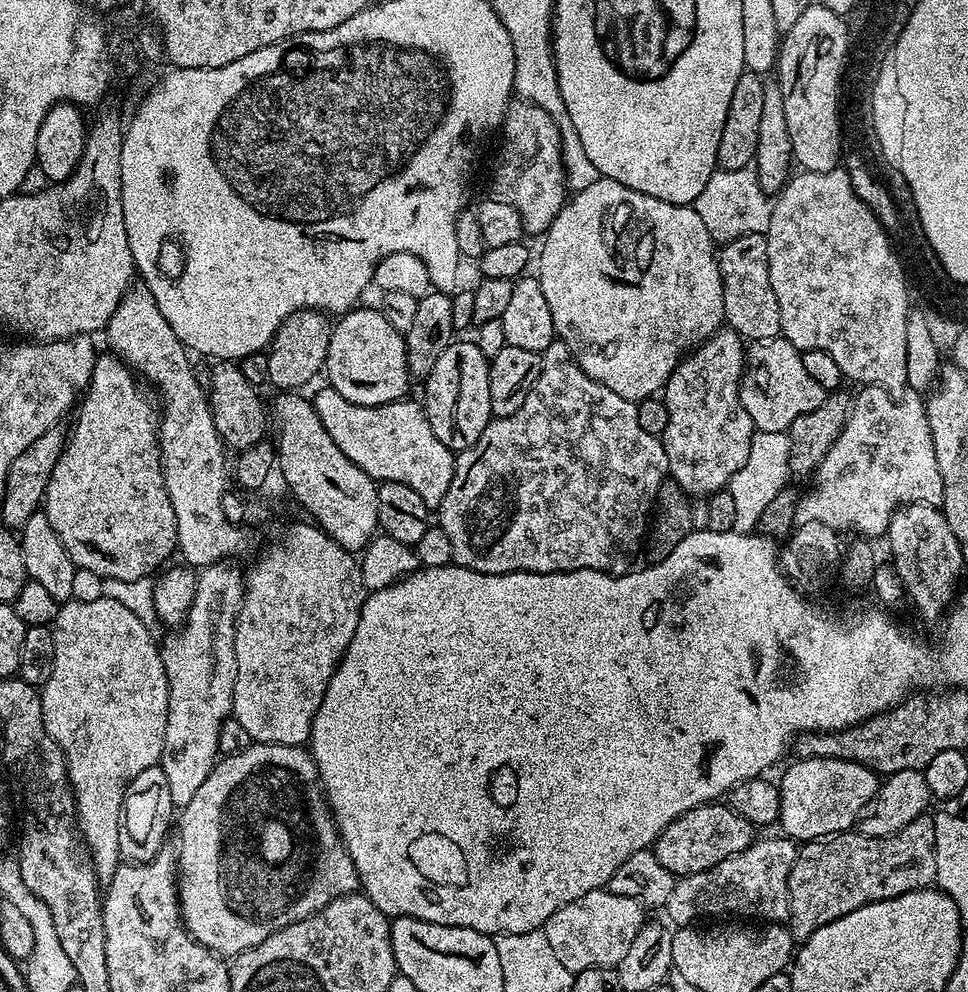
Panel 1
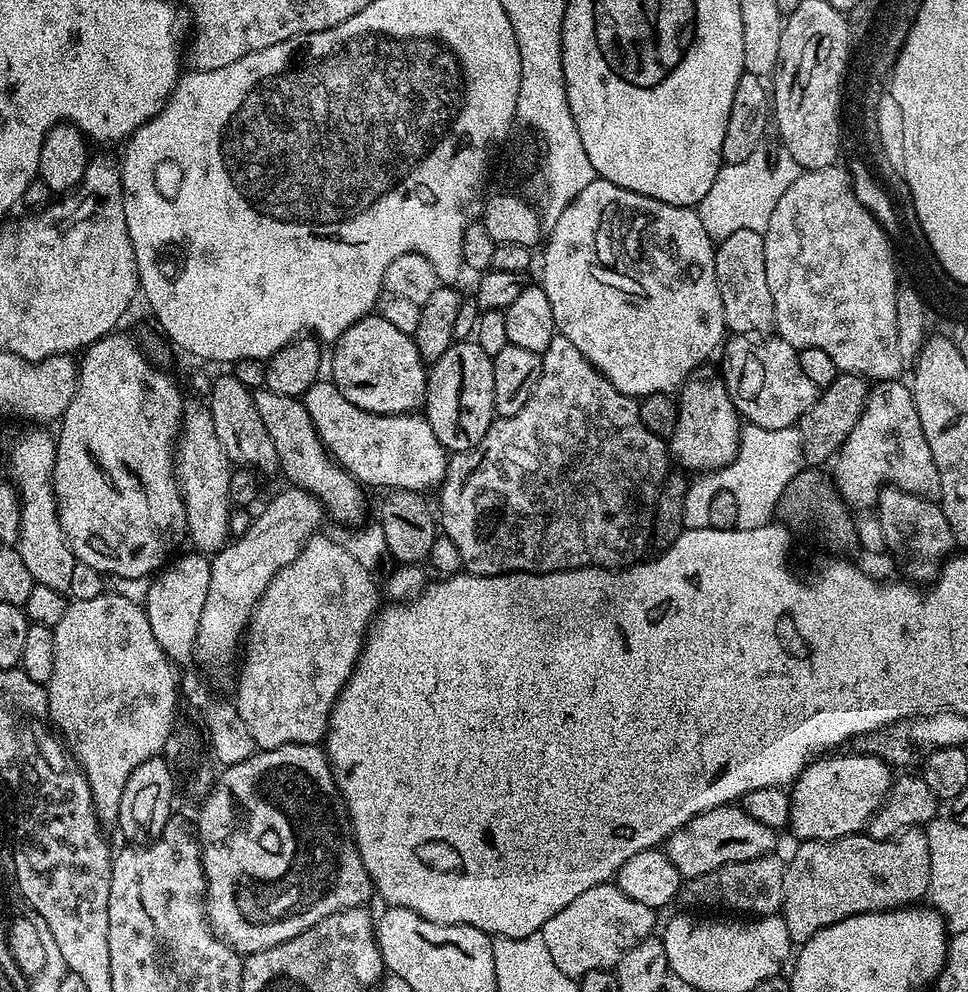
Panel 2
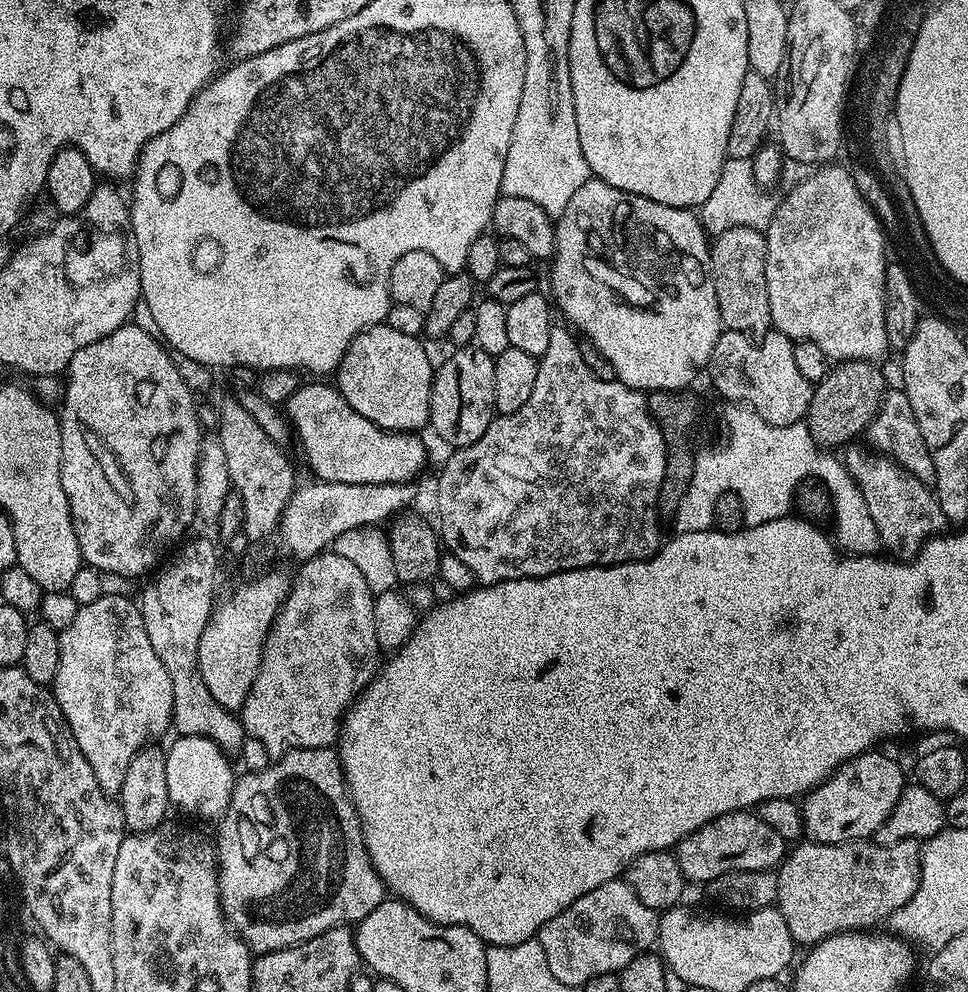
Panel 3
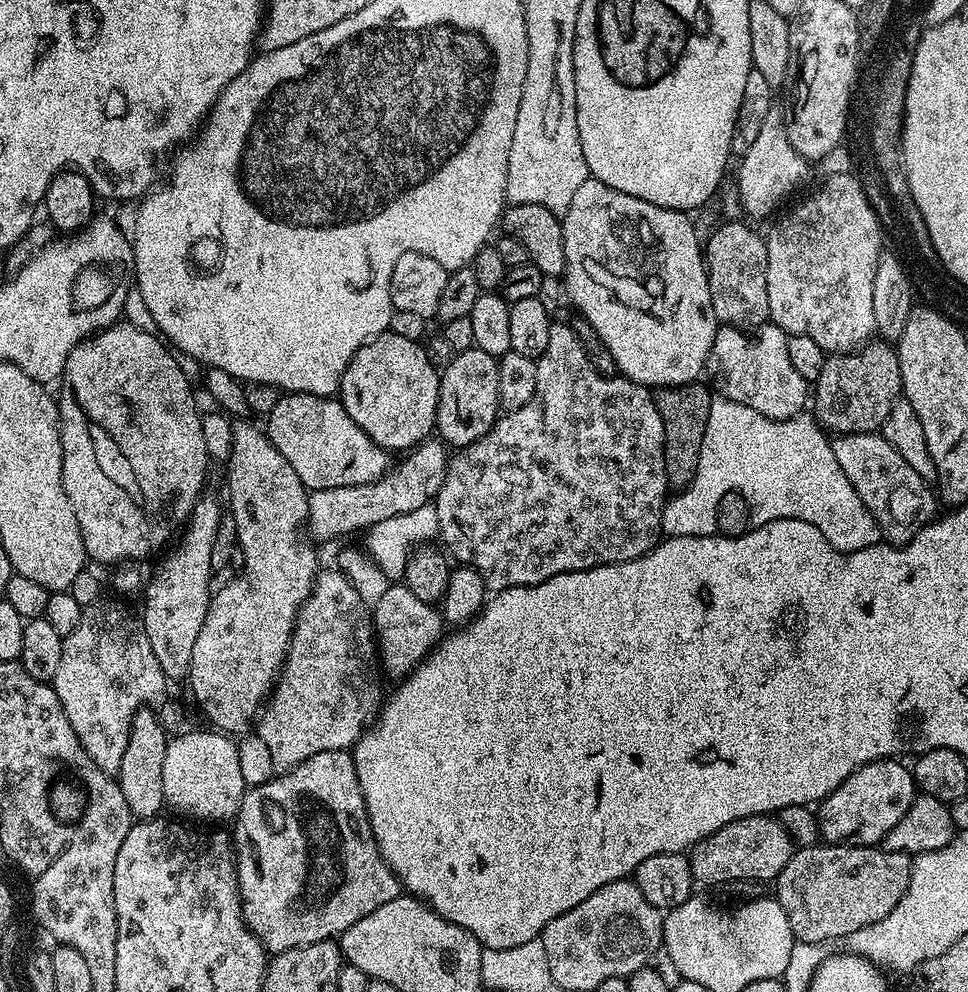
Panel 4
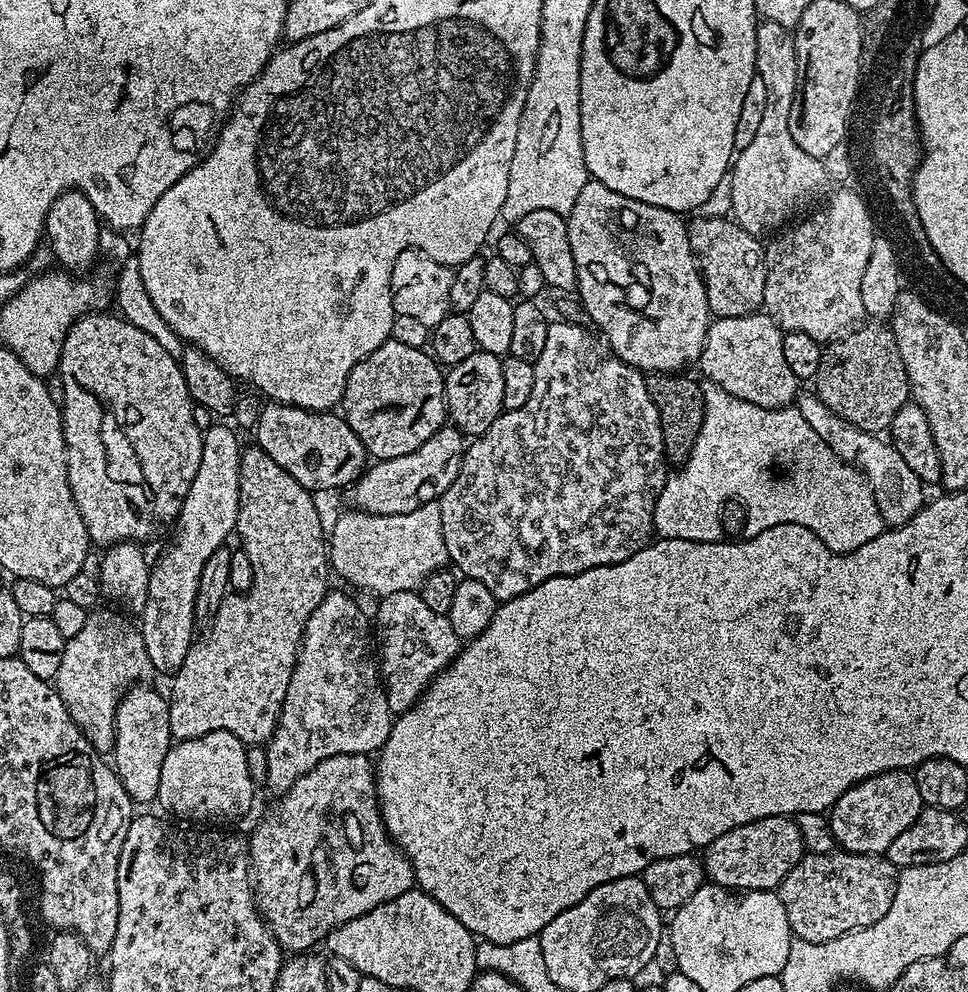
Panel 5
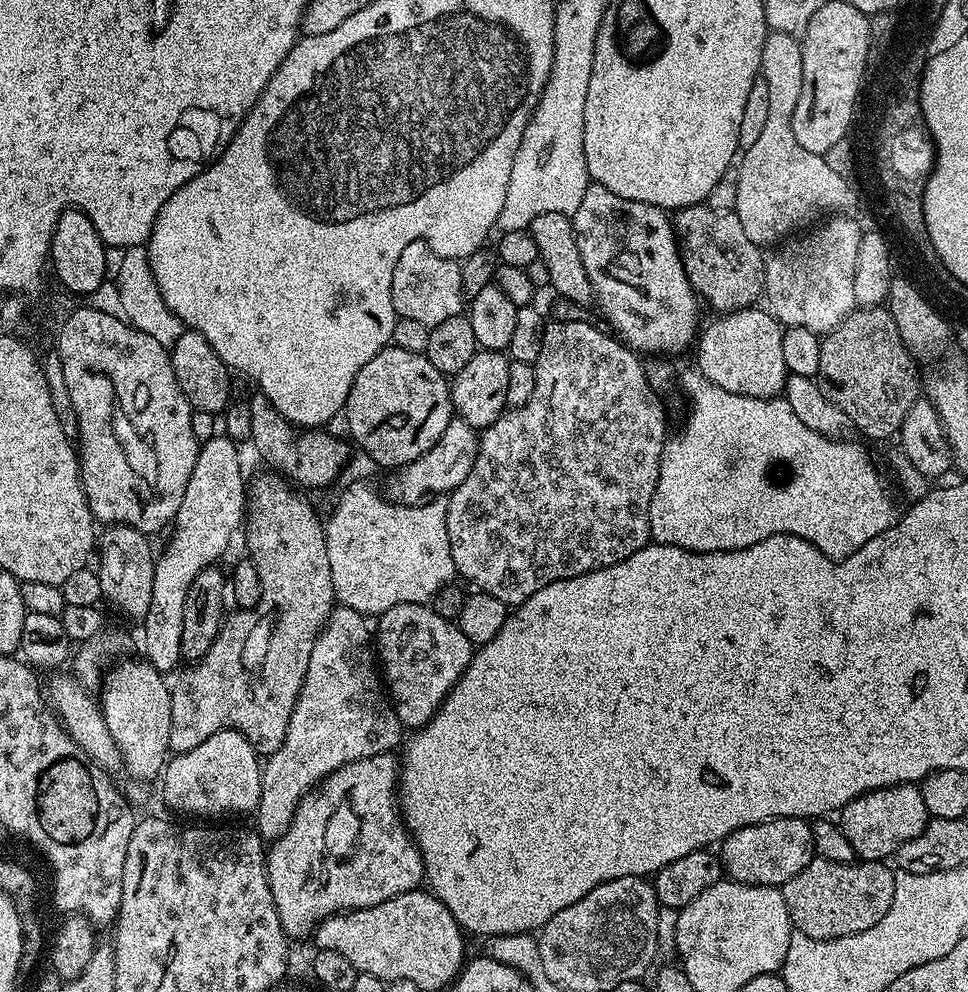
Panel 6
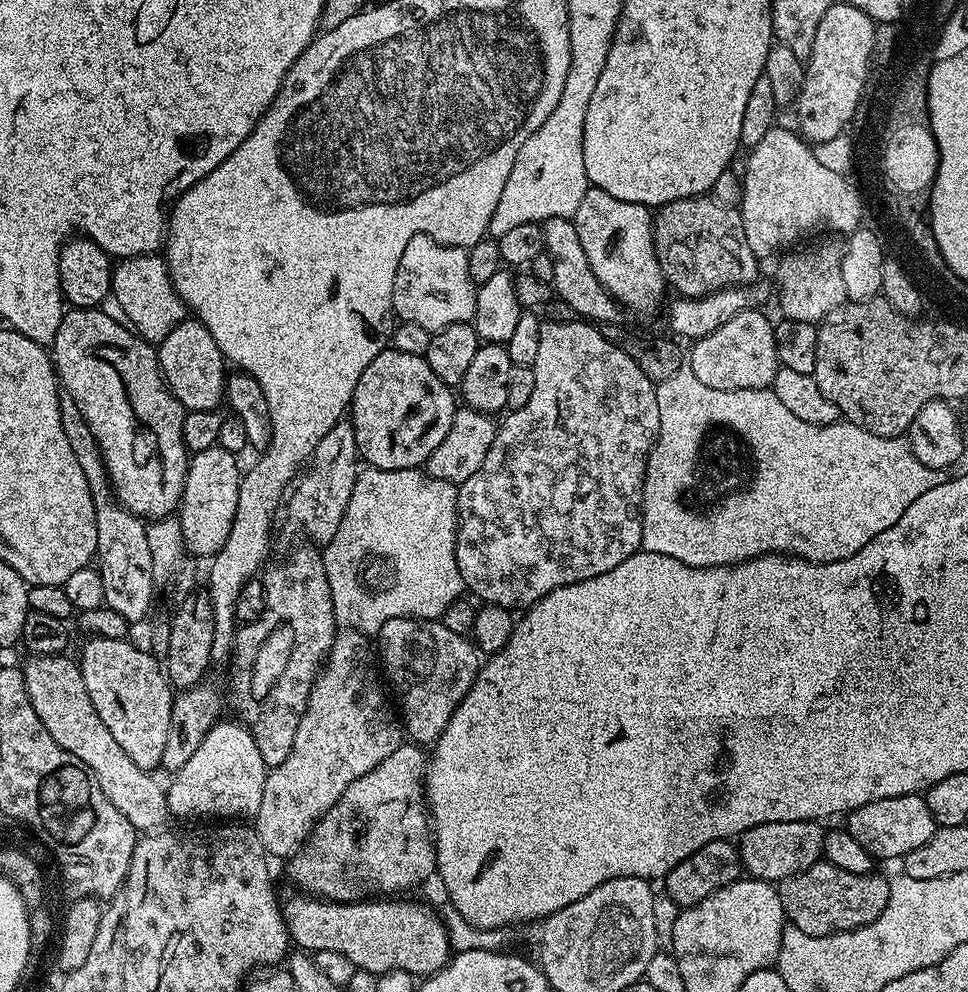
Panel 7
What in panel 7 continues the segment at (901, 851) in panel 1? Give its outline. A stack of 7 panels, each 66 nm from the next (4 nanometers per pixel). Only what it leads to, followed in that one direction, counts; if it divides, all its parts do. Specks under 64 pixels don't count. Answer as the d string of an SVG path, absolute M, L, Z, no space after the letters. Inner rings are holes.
M827 862L812 864L805 872L788 877L779 885L787 923L811 936L829 936L874 922L882 910L886 910L889 885L887 879L876 875L850 874L850 870L842 870Z

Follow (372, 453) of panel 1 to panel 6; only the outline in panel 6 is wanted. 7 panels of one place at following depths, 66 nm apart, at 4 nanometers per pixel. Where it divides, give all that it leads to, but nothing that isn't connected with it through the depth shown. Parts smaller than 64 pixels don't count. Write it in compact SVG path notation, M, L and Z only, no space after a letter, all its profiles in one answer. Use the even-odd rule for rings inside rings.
M253 396L253 400L247 401L252 431L250 444L251 447L256 447L257 454L268 463L265 465L295 482L301 489L322 488L334 483L336 475L343 470L344 463L348 460L349 445L344 445L338 437L324 432L328 430L293 430L282 418L282 414L273 410L265 396Z

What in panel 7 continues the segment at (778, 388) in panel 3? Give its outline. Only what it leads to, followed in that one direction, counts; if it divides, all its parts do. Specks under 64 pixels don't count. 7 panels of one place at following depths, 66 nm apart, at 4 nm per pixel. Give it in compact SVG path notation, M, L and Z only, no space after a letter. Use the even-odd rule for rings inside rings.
M756 311L740 312L730 318L730 322L718 326L718 330L691 345L690 371L702 386L710 386L714 390L738 390L768 388L771 385L778 367L774 324Z

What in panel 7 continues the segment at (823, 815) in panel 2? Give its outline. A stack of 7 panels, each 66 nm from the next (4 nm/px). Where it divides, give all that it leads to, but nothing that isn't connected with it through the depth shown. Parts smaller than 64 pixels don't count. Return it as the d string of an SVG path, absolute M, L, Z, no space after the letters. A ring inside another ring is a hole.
M923 795L895 796L885 800L875 800L869 804L856 808L847 813L846 830L872 855L873 858L880 856L884 860L903 858L910 850L918 850L928 839L936 833L937 825L928 810L927 799Z

